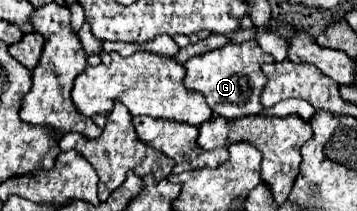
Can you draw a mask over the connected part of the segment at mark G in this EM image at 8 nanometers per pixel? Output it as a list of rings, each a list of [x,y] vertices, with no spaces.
[[[247,40],[241,44],[227,44],[223,48],[189,58],[183,64],[187,70],[183,82],[189,90],[201,92],[207,104],[219,116],[233,120],[233,118],[241,118],[249,114],[259,114],[263,110],[259,96],[263,86],[267,84],[267,76],[261,70],[261,64],[265,62],[273,62],[273,56],[265,54],[261,46],[255,44],[255,40]]]

